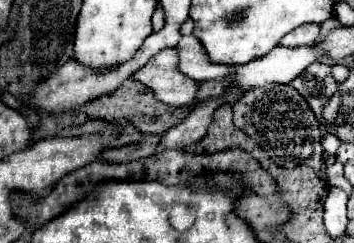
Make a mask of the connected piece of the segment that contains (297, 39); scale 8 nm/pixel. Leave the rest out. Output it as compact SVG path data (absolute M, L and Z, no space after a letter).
M303 24L301 28L295 28L289 32L281 44L287 48L299 48L299 46L315 46L321 40L321 26L319 24Z

